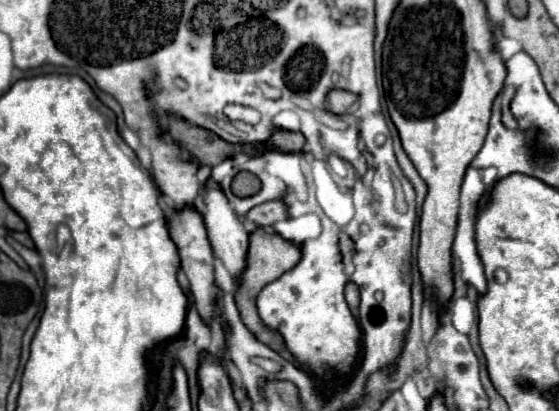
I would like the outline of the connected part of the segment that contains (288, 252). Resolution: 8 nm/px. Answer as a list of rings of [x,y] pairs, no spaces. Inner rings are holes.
[[[256,228],[256,230],[250,234],[250,246],[248,246],[248,254],[246,254],[246,268],[244,268],[244,272],[242,272],[240,278],[238,278],[240,284],[238,284],[236,296],[234,296],[236,306],[238,306],[238,312],[240,312],[240,318],[244,320],[244,326],[246,326],[262,344],[266,344],[268,348],[272,348],[274,352],[278,352],[280,356],[284,356],[284,360],[294,362],[294,364],[298,364],[298,362],[296,362],[294,356],[288,352],[288,348],[286,348],[286,344],[284,344],[284,338],[282,338],[276,330],[268,328],[268,326],[260,320],[260,316],[258,316],[258,312],[256,312],[256,296],[258,296],[258,292],[260,292],[266,284],[270,284],[272,280],[280,278],[280,276],[282,276],[286,270],[290,270],[298,260],[300,260],[300,246],[296,246],[294,242],[284,240],[284,238],[282,238],[280,234],[276,234],[276,232],[268,232],[266,228]]]

